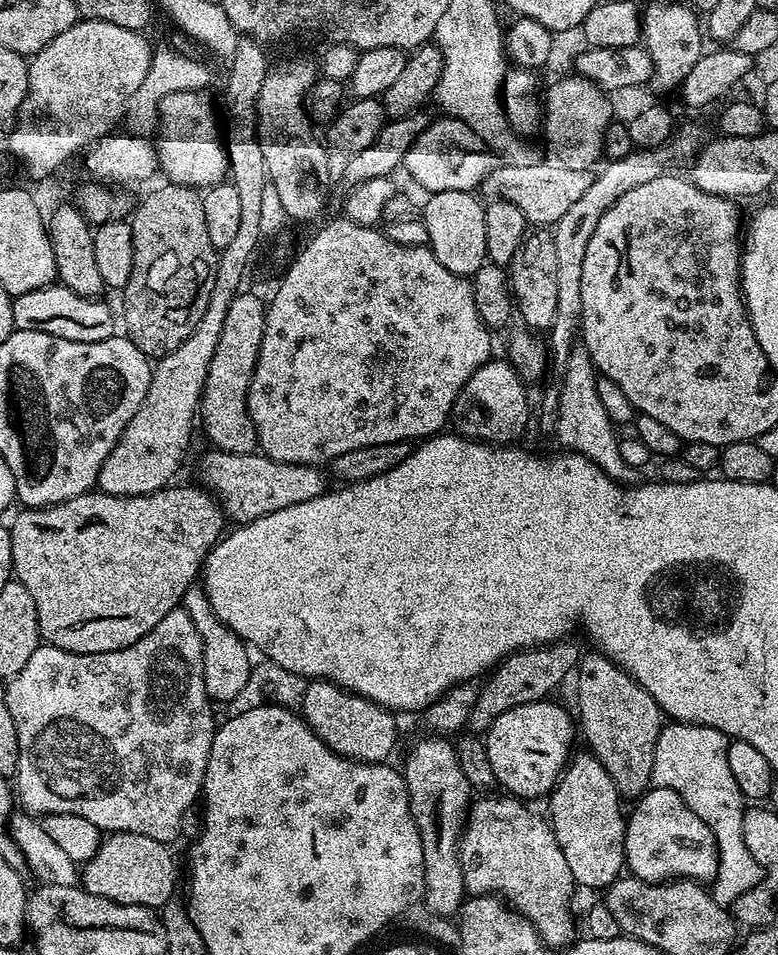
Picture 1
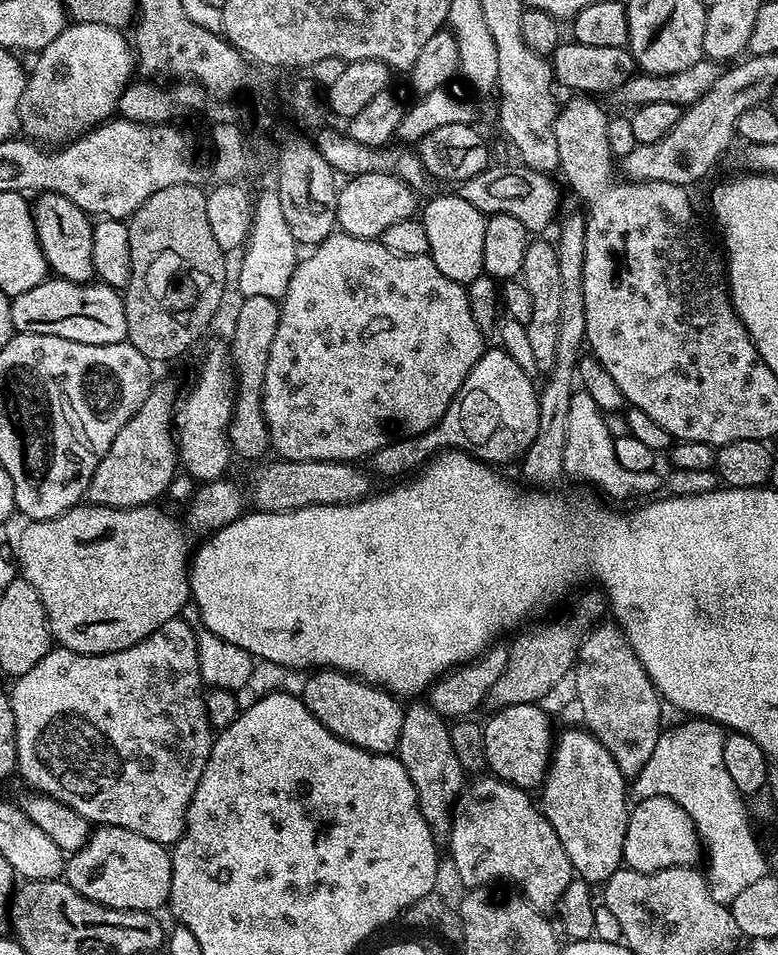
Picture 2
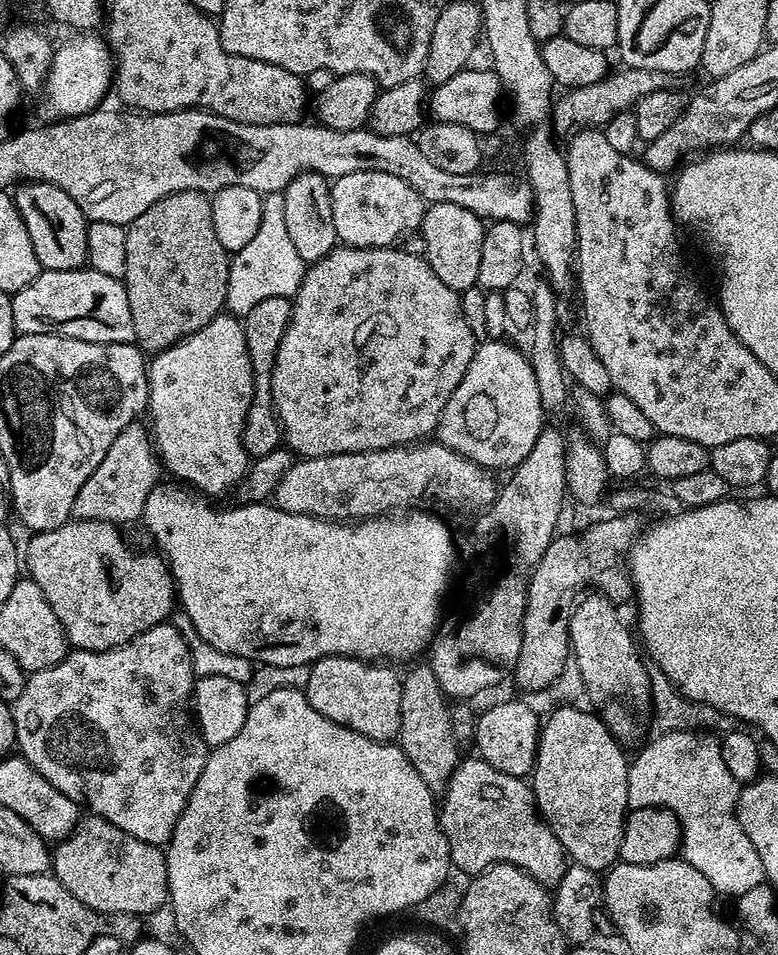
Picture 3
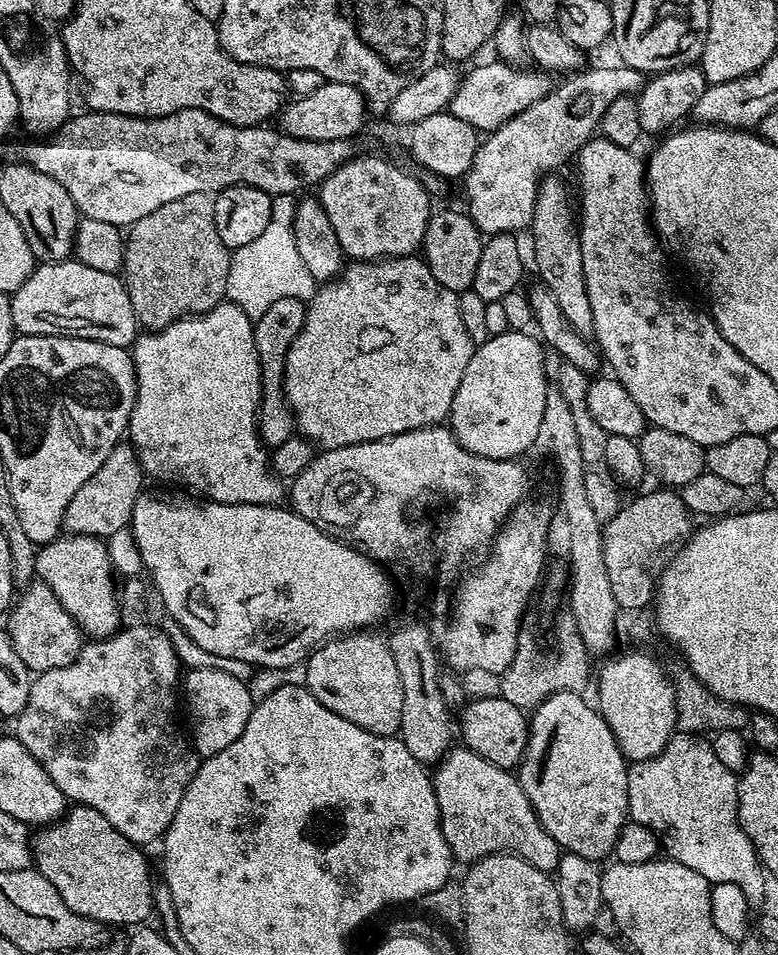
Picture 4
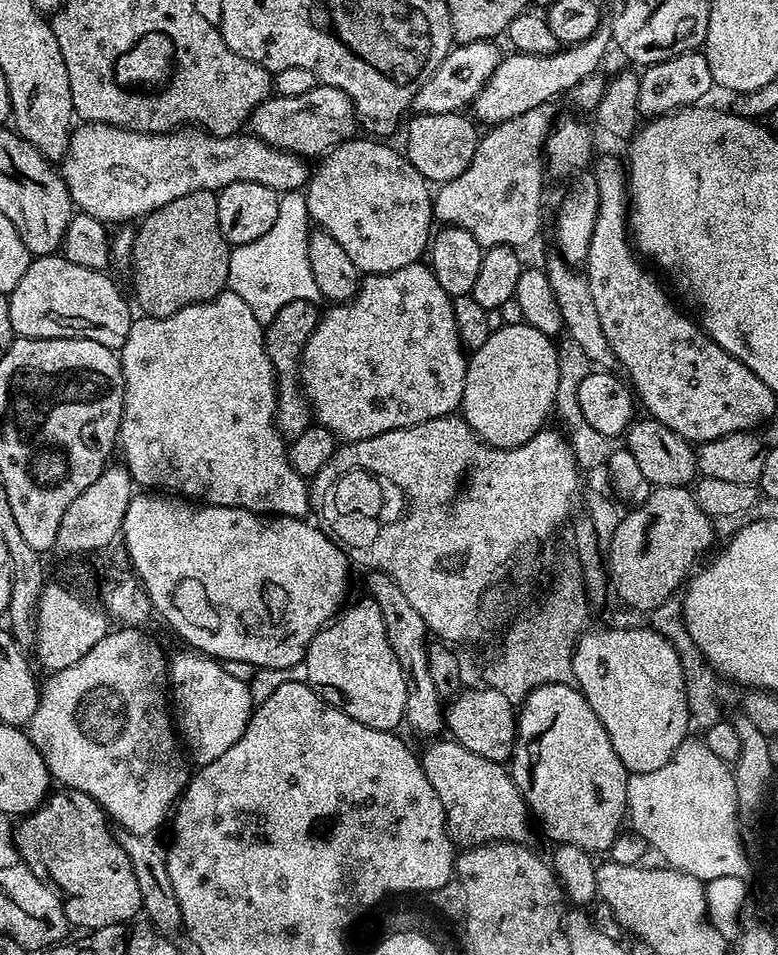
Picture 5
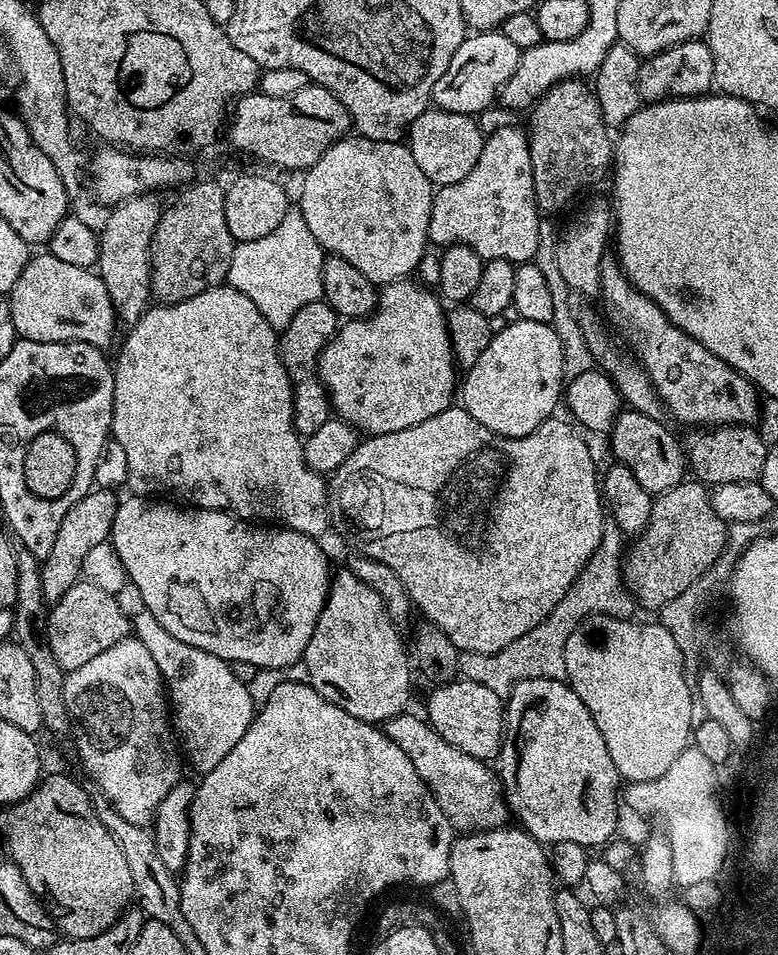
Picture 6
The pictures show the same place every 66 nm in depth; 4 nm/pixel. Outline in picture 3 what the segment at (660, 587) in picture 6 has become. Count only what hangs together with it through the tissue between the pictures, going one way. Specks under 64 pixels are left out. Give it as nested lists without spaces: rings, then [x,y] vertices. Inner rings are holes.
[[[612,514],[609,517],[609,520],[600,520],[588,528],[590,535],[600,536],[600,548],[596,544],[588,545],[576,536],[560,534],[552,539],[550,546],[546,546],[546,554],[542,554],[538,566],[532,569],[528,578],[522,650],[518,653],[514,673],[514,681],[521,693],[537,692],[550,686],[570,662],[568,627],[572,621],[572,609],[581,595],[580,588],[593,584],[596,587],[593,589],[609,598],[619,598],[624,602],[633,599],[632,581],[621,564],[622,554],[627,553],[642,531],[641,517],[636,514]]]

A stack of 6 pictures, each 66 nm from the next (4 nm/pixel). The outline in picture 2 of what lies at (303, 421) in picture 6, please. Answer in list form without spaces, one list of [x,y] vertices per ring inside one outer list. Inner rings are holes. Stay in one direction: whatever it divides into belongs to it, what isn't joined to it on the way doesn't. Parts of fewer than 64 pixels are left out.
[[[249,296],[243,303],[232,324],[230,359],[234,369],[236,404],[232,407],[232,420],[228,424],[228,442],[239,459],[241,456],[244,460],[260,462],[270,452],[270,434],[262,410],[262,382],[266,374],[266,358],[270,358],[270,342],[274,342],[274,330],[278,330],[280,306],[277,298],[261,296]]]

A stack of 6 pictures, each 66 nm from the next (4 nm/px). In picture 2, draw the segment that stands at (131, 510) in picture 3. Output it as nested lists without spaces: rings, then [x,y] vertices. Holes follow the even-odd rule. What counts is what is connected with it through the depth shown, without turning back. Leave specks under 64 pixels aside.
[[[153,383],[146,402],[118,430],[110,450],[98,462],[94,478],[86,493],[89,504],[110,506],[111,508],[137,508],[143,504],[156,504],[159,496],[173,487],[172,479],[178,472],[178,453],[174,435],[174,413],[178,407],[178,392],[172,384]]]

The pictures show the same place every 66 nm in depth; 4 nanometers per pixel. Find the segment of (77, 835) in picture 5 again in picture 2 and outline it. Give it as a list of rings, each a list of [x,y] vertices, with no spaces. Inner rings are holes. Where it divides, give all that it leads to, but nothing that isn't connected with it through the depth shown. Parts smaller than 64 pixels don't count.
[[[101,824],[89,835],[88,844],[67,857],[63,879],[74,890],[78,890],[78,894],[107,908],[156,914],[160,907],[168,904],[172,885],[172,853],[165,845],[145,838],[142,834],[134,834],[134,830]]]

